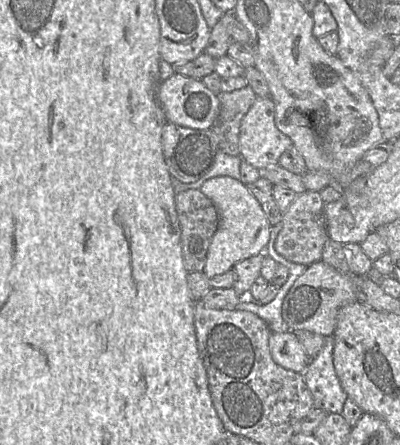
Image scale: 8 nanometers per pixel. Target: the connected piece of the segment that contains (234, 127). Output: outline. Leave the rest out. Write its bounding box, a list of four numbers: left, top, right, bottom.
[210,86,257,156]

